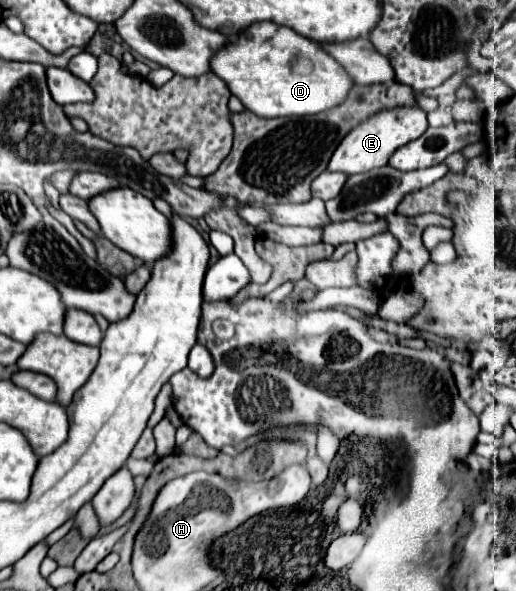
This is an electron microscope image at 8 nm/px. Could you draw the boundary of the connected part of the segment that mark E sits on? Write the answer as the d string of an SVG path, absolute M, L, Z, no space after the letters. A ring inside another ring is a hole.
M394 107L388 111L378 111L372 117L368 117L366 121L362 121L360 125L356 125L336 147L328 169L330 171L342 171L348 175L354 173L364 173L370 171L374 167L384 167L390 159L390 155L406 145L408 141L418 139L424 131L428 129L428 119L426 119L426 111L420 107Z

